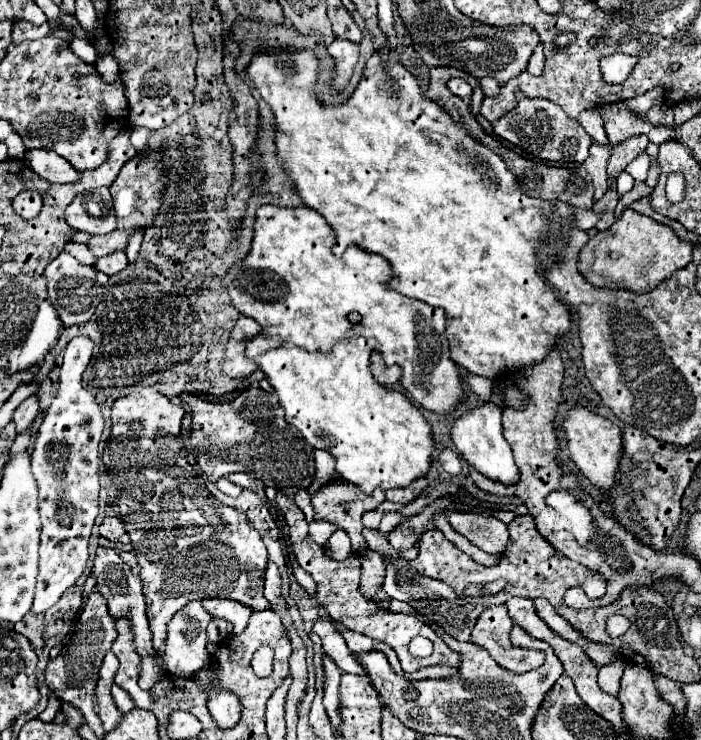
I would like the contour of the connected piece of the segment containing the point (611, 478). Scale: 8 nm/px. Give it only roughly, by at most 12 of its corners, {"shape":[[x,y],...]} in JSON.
{"shape":[[584,406],[562,426],[574,464],[600,494],[616,484],[622,430]]}

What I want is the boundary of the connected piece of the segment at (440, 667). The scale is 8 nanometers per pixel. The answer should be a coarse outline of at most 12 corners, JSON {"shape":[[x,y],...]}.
{"shape":[[444,664],[426,666],[412,674],[410,680],[450,678],[458,670]]}

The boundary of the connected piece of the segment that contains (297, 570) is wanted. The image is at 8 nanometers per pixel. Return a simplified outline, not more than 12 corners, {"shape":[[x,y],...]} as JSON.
{"shape":[[292,564],[298,584],[316,596],[316,584],[298,564]]}

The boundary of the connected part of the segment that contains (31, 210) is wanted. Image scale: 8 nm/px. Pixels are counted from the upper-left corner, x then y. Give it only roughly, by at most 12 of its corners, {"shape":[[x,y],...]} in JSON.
{"shape":[[18,194],[14,210],[22,218],[38,216],[42,196]]}

